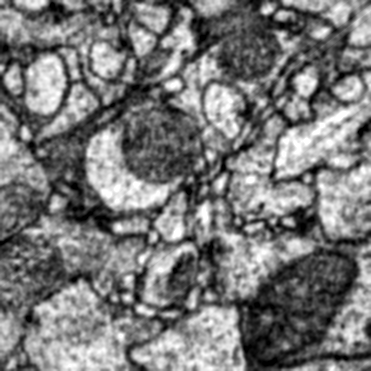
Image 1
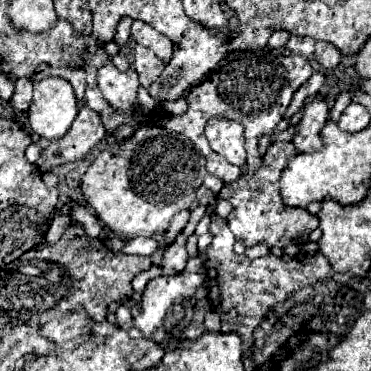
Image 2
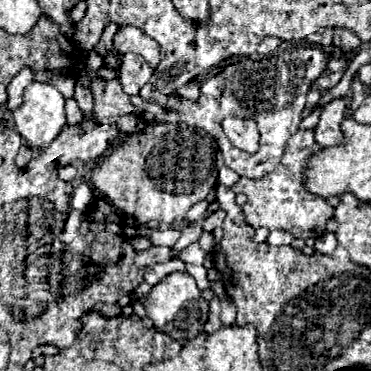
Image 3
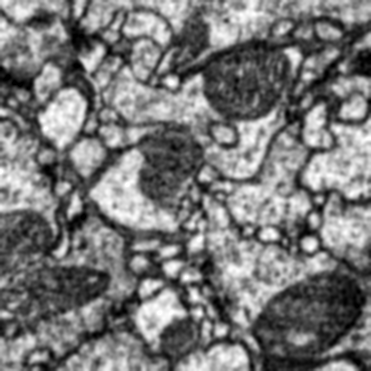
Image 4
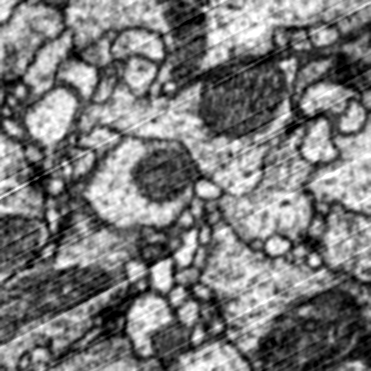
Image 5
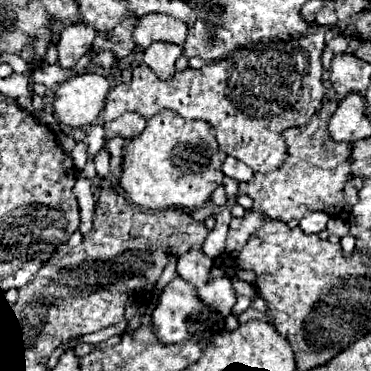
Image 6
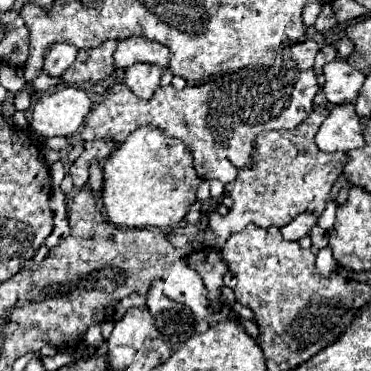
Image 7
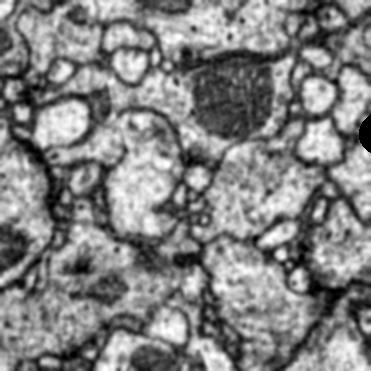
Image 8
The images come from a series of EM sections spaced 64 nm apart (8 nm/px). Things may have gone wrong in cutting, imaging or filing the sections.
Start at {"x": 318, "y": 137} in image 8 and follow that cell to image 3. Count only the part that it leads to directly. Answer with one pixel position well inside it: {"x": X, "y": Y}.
{"x": 327, "y": 133}

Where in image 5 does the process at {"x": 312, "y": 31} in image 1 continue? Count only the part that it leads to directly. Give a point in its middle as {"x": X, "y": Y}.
{"x": 322, "y": 36}

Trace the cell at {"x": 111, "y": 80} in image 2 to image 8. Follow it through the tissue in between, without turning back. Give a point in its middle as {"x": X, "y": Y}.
{"x": 221, "y": 102}

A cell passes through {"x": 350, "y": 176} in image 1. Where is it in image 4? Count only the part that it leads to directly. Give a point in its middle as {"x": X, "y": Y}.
{"x": 348, "y": 232}

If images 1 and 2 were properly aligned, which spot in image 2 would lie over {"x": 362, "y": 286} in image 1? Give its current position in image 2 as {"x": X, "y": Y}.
{"x": 360, "y": 318}

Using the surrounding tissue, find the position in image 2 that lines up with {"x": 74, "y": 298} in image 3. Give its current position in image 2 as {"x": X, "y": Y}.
{"x": 60, "y": 305}

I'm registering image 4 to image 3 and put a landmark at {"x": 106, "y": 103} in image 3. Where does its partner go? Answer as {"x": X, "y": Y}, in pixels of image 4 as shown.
{"x": 115, "y": 88}

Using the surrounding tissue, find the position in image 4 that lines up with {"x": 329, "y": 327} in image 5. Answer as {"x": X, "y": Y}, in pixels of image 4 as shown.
{"x": 327, "y": 316}

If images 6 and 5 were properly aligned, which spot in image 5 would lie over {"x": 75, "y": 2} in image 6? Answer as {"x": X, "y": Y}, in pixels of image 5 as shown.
{"x": 54, "y": 15}

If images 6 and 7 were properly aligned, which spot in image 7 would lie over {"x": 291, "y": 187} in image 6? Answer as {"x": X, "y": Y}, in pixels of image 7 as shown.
{"x": 273, "y": 192}

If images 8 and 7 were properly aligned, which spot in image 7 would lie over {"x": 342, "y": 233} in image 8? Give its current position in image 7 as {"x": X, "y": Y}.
{"x": 369, "y": 220}

